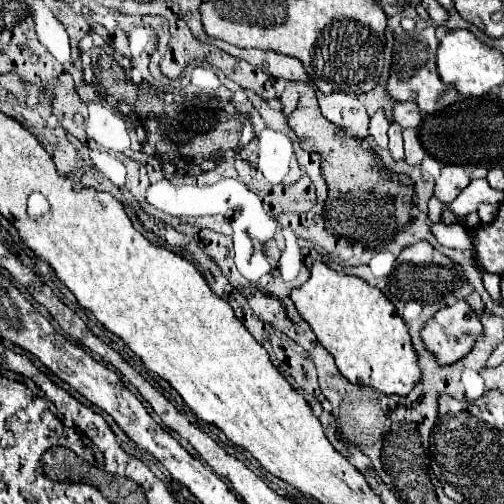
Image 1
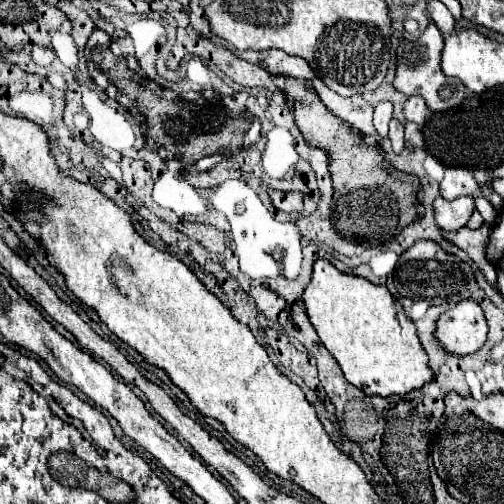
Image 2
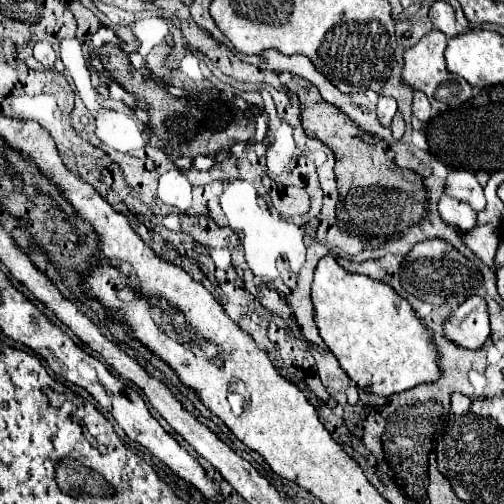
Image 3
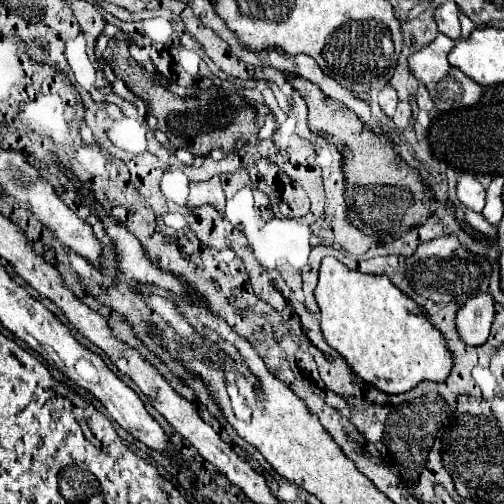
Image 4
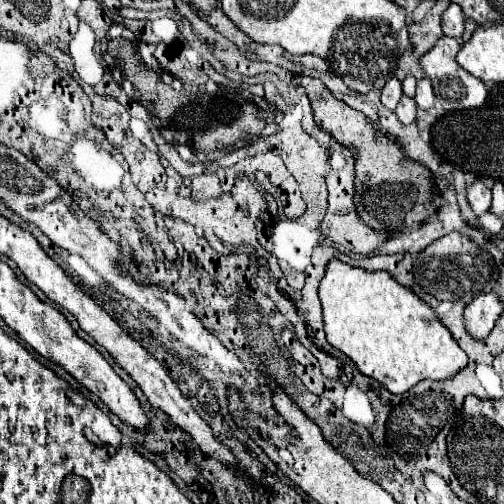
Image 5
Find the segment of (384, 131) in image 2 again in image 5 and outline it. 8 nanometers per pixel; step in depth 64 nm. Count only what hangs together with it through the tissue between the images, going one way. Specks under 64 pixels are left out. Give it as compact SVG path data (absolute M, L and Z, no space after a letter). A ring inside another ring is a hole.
M396 78L388 80L386 86L384 86L382 92L380 92L382 104L384 104L388 110L394 110L396 104L400 102L400 98L402 98L402 86L400 86L400 82L398 82Z

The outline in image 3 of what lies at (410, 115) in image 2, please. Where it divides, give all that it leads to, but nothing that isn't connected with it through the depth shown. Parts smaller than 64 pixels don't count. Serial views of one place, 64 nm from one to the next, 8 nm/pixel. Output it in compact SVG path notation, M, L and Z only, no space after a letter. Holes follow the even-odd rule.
M414 92L412 116L418 118L420 122L426 122L430 118L430 104L428 104L428 98L422 92Z

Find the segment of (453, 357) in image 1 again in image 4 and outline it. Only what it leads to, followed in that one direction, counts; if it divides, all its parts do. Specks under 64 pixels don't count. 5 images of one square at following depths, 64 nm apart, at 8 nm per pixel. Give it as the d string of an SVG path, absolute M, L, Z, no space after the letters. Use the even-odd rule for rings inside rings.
M480 294L470 298L454 318L456 330L464 344L480 346L488 340L494 314L494 300L490 294Z

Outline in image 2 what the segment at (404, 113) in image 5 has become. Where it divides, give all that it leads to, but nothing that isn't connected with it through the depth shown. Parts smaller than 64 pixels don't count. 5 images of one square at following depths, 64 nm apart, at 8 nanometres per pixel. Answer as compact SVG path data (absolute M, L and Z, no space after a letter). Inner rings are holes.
M400 120L390 122L390 142L394 154L400 154L404 148L404 124Z

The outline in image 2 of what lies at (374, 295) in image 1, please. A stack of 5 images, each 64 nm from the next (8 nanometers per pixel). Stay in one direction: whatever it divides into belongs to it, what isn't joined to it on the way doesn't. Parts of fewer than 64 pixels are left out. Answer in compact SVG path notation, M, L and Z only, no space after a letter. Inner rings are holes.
M316 260L312 280L302 292L302 302L312 326L316 328L316 334L320 336L320 342L336 358L346 380L356 388L364 390L366 394L404 396L410 390L422 388L428 380L432 380L426 352L420 348L420 340L416 336L416 326L408 320L402 306L384 286L370 284L368 280L354 274L338 272L328 260Z

